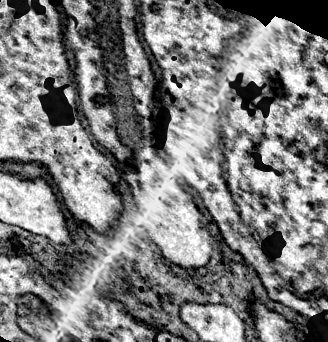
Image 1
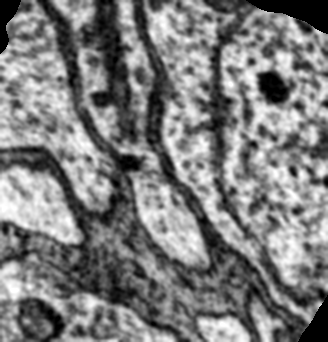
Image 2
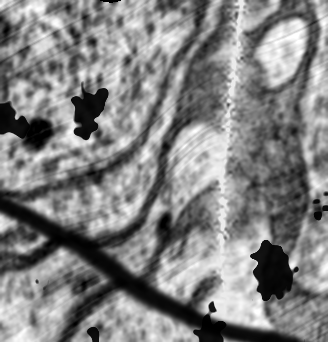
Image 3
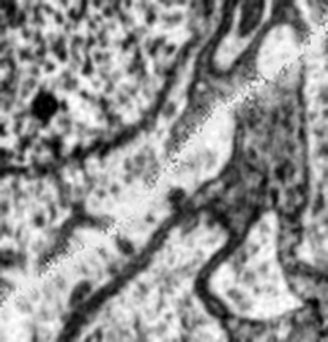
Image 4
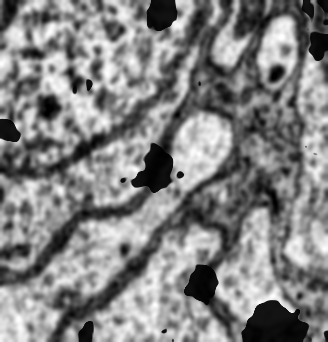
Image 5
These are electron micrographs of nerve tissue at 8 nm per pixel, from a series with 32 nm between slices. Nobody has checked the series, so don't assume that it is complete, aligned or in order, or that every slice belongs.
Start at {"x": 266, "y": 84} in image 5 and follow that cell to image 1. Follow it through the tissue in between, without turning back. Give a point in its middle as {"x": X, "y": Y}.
{"x": 219, "y": 324}

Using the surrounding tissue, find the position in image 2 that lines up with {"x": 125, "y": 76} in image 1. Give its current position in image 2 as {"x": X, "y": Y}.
{"x": 125, "y": 72}

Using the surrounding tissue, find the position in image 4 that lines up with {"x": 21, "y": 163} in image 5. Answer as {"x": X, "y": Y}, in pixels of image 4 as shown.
{"x": 17, "y": 159}

